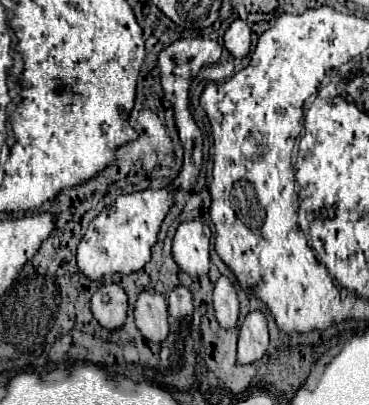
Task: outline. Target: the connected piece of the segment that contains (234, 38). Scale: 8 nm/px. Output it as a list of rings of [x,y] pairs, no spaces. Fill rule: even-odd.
[[[234,20],[224,32],[224,46],[234,58],[244,58],[250,52],[250,28],[244,20]]]

